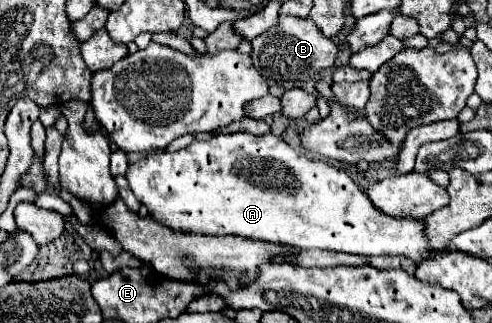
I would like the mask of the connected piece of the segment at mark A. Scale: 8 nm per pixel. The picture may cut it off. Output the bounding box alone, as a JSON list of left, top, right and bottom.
[126,133,442,263]

